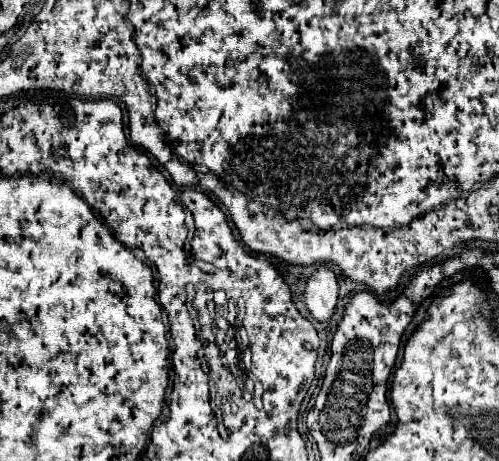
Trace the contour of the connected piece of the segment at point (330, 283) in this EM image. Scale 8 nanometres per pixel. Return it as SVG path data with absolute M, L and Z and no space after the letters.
M320 266L306 284L306 292L304 292L304 302L310 310L310 314L318 320L318 322L326 322L330 320L330 316L334 314L336 308L336 300L338 300L338 282L336 282L336 274L332 268L328 266Z

